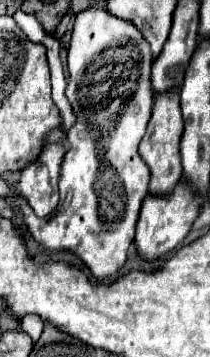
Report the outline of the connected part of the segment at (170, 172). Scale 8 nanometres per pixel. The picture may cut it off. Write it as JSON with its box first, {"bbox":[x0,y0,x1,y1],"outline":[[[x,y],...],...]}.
{"bbox":[140,96,182,196],"outline":[[[178,96],[170,98],[158,98],[154,102],[152,118],[148,122],[148,132],[140,142],[140,156],[148,164],[152,178],[150,178],[150,194],[152,196],[168,196],[174,192],[182,178],[182,166],[180,166],[180,156],[178,156],[178,146],[180,146],[180,136],[182,136],[182,116],[180,116],[180,100]]]}

